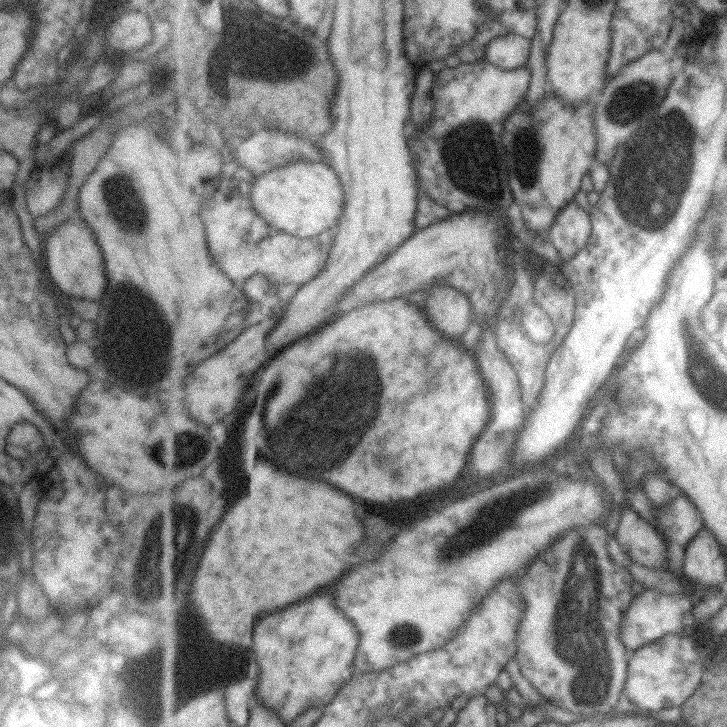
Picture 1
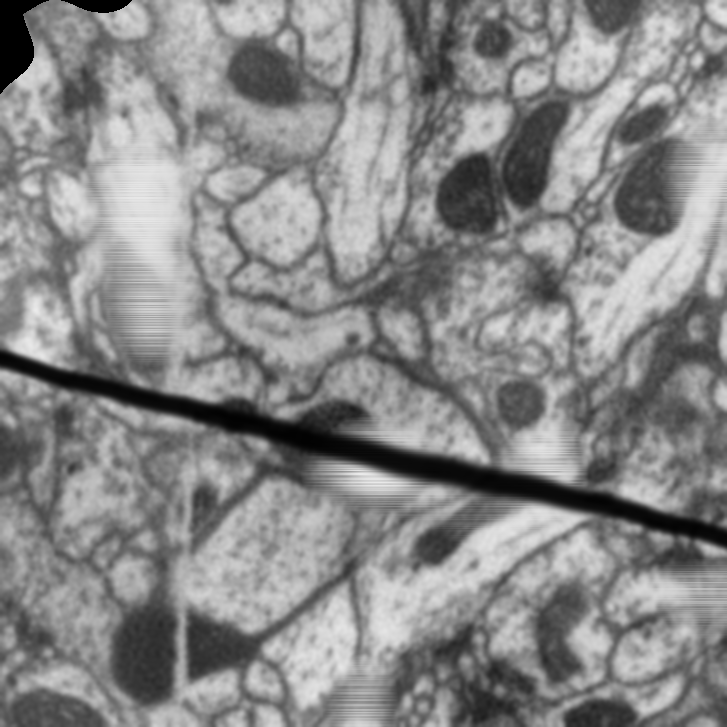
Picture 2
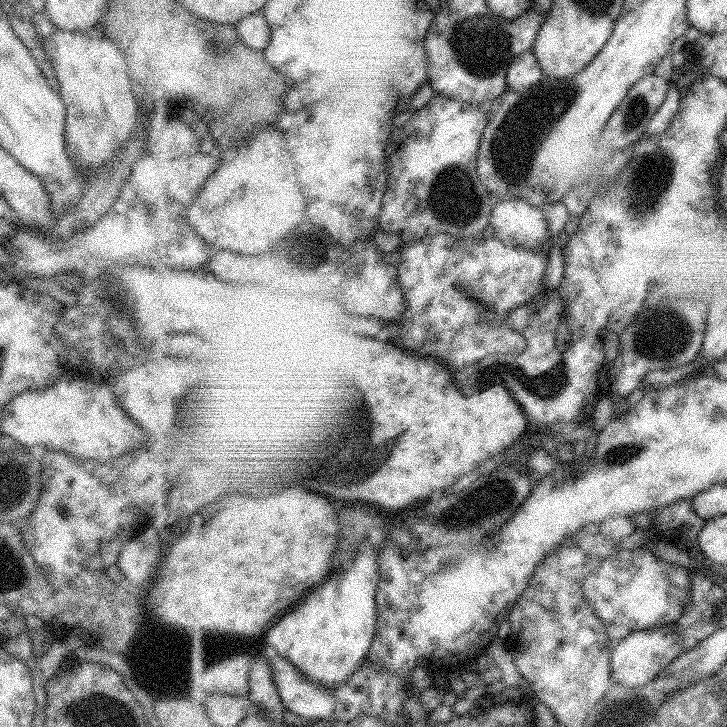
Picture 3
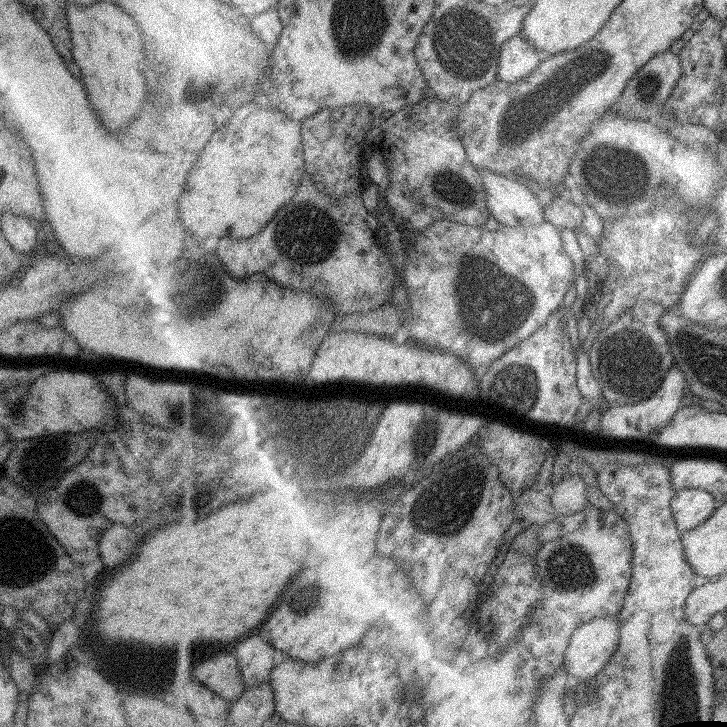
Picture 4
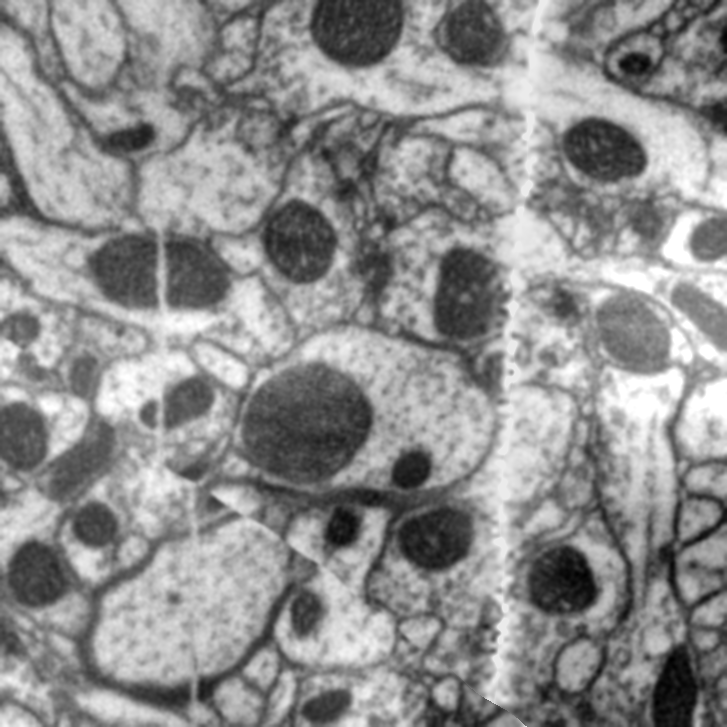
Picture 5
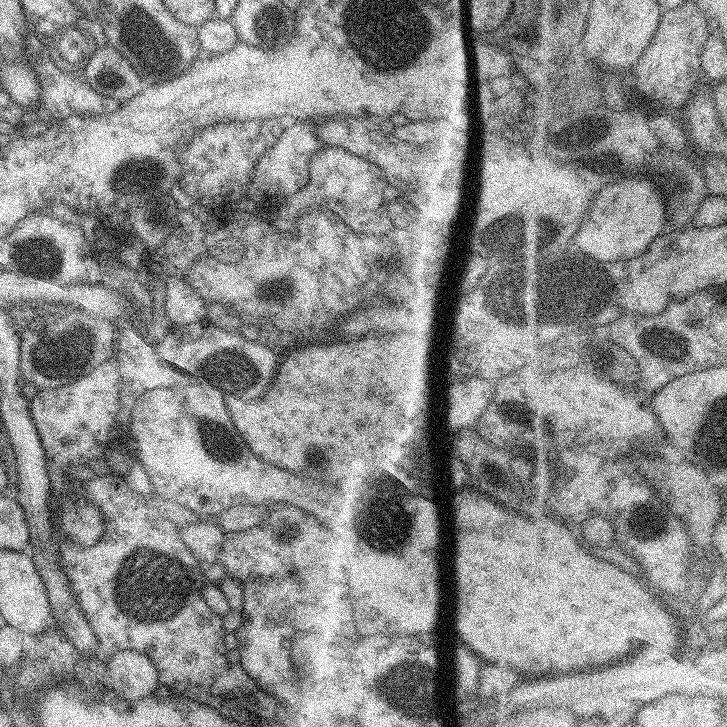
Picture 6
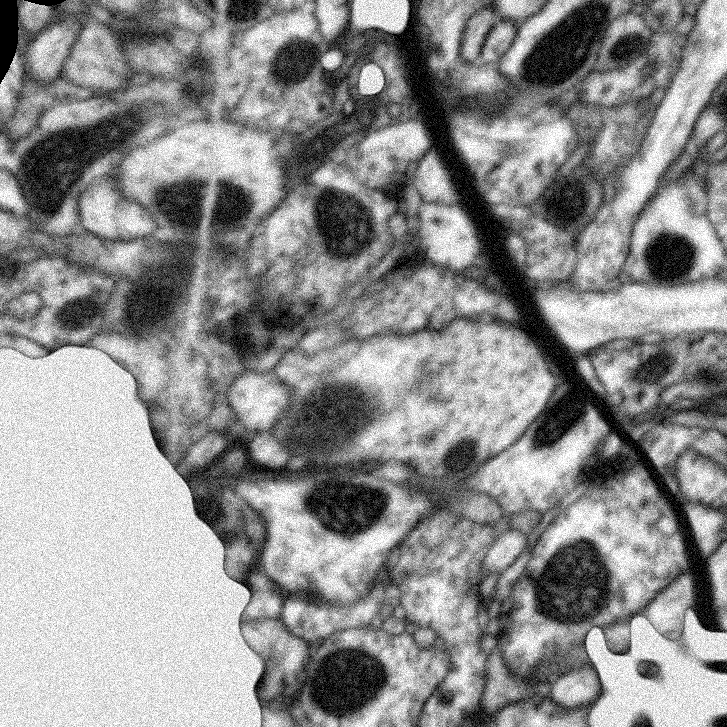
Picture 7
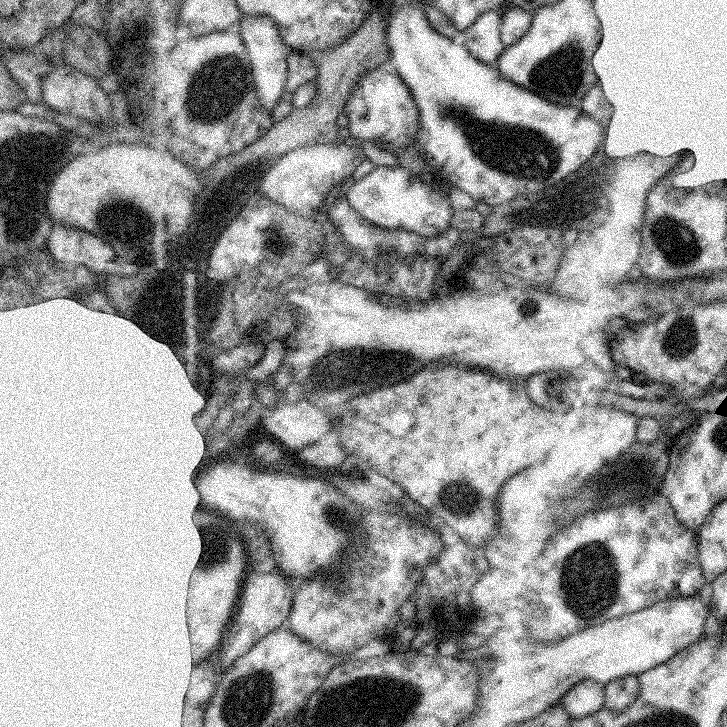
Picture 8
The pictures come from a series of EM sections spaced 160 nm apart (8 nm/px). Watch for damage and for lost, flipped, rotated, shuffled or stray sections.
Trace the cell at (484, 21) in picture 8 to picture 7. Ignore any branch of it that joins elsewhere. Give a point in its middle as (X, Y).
(481, 24)

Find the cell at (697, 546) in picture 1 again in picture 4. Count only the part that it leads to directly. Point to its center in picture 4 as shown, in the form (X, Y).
(692, 508)

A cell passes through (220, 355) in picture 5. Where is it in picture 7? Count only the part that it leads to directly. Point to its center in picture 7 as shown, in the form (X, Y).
(262, 404)

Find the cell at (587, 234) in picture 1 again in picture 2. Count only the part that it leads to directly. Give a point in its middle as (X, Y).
(552, 242)

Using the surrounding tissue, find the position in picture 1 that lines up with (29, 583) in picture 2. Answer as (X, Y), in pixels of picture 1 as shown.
(20, 636)

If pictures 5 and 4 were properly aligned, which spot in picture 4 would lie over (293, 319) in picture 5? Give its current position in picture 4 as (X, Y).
(296, 330)

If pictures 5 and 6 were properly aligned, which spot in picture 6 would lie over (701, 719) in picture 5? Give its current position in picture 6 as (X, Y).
(0, 725)

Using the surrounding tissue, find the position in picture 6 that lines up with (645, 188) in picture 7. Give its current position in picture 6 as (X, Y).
(84, 198)

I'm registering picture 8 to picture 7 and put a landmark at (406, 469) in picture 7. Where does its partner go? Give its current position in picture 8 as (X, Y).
(403, 497)

